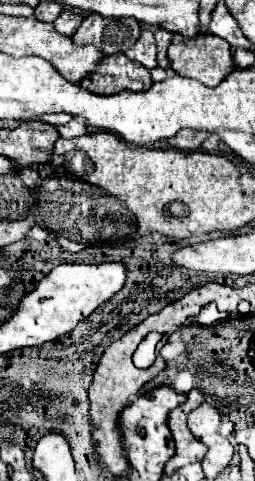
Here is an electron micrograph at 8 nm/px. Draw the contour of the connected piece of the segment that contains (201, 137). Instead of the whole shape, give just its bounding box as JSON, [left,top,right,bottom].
[169,129,209,151]

